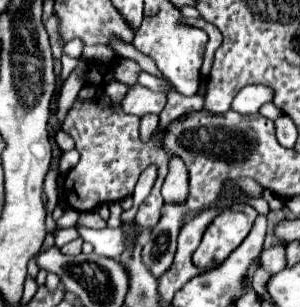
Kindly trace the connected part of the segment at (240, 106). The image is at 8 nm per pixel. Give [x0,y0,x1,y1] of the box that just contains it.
[231,86,273,114]

